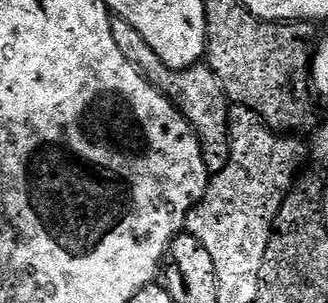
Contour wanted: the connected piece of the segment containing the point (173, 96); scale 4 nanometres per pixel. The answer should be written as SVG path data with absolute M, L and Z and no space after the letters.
M112 16L112 33L114 46L122 50L126 62L130 62L130 66L137 68L142 78L146 78L146 82L154 85L187 118L188 125L194 129L197 138L200 139L202 158L206 162L209 173L221 172L228 165L230 151L228 135L230 101L224 93L224 84L218 82L212 69L204 62L182 70L168 68L166 62L162 62L162 58L158 58L158 54L150 50L146 38L142 38L142 34L138 34L138 30L134 30L134 26L130 26L130 22L126 22L121 16Z

